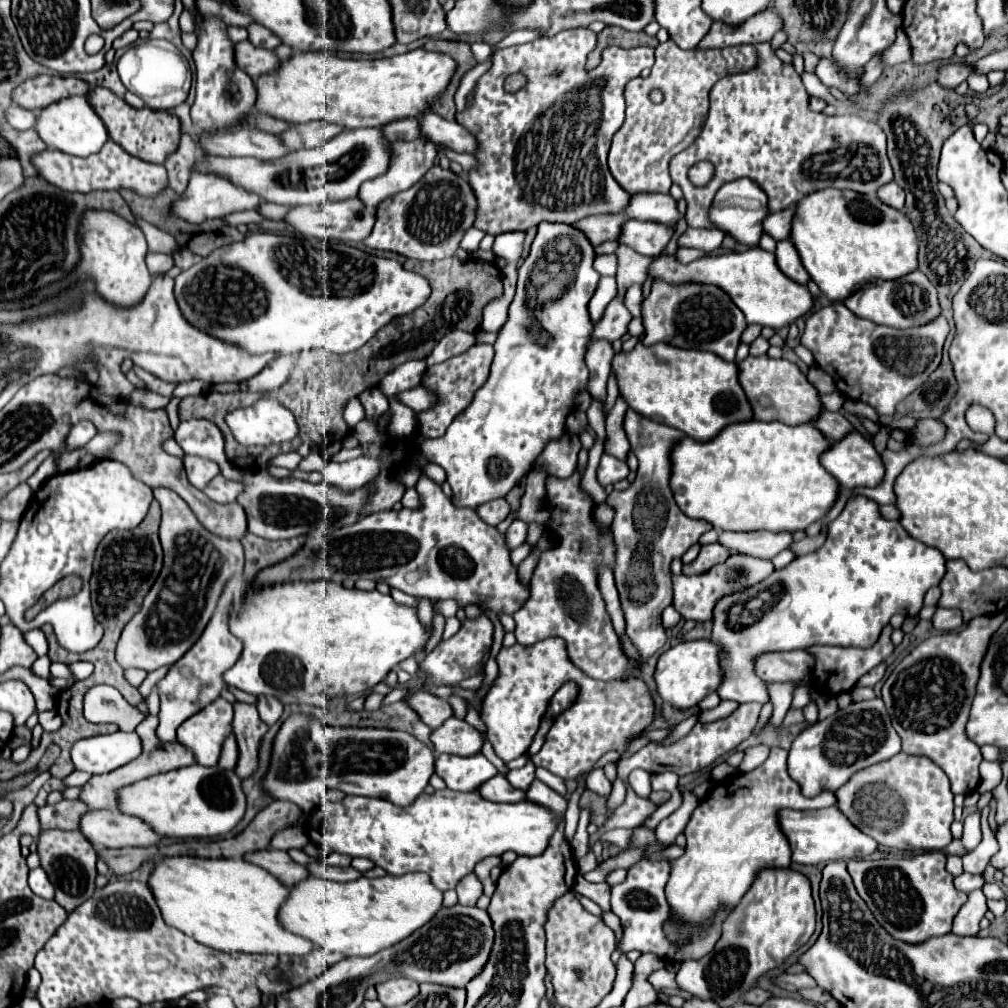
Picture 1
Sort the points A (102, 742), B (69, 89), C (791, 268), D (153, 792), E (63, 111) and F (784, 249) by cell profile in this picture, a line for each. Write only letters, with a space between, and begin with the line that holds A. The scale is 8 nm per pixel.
A
B
C F
D
E

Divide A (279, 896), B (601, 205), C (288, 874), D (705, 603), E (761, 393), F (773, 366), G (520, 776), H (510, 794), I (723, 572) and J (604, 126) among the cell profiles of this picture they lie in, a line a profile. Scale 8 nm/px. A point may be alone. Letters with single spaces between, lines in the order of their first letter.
A
B J
C
D I
E F
G
H

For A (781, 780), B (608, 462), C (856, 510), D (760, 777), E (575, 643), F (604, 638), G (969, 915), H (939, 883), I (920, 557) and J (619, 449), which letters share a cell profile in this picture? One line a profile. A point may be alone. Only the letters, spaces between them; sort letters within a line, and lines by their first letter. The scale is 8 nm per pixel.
A D
B
C I
E F
G
H
J

